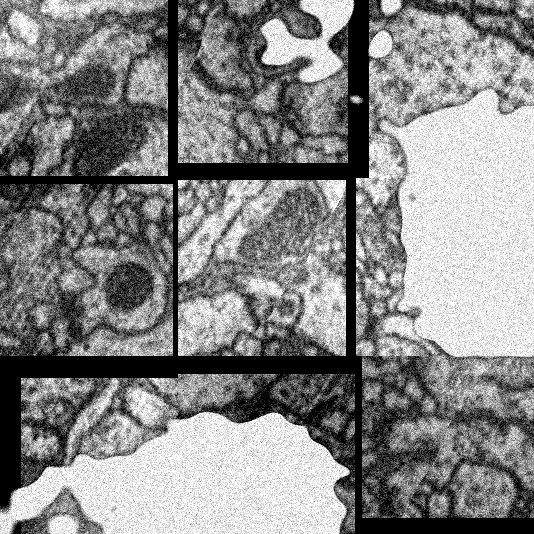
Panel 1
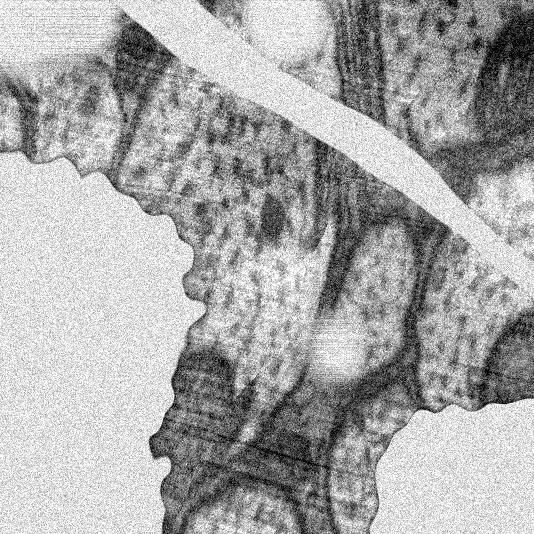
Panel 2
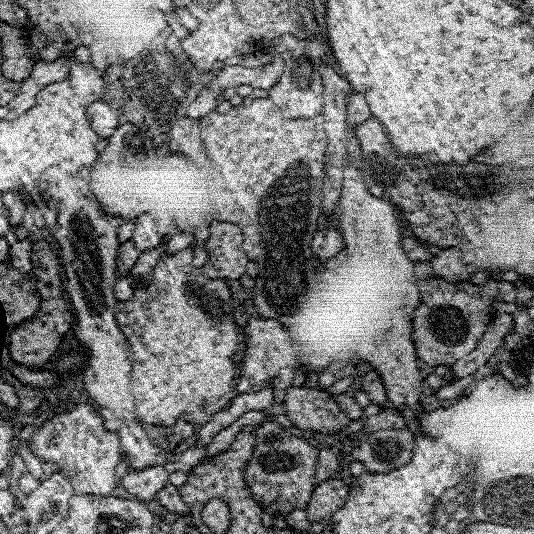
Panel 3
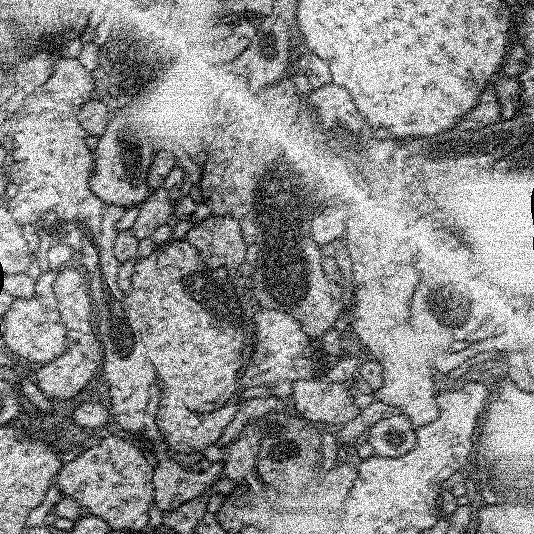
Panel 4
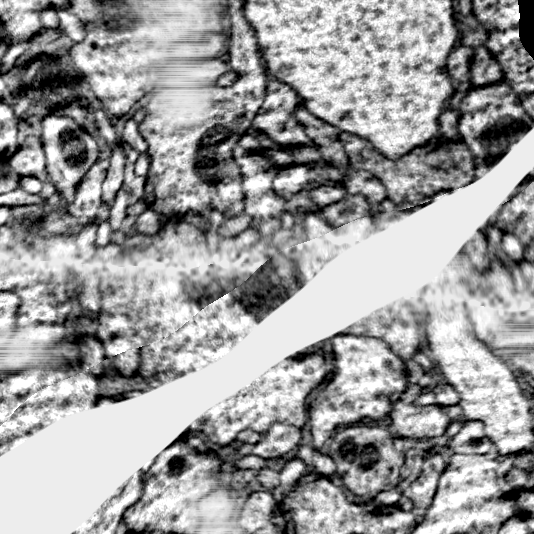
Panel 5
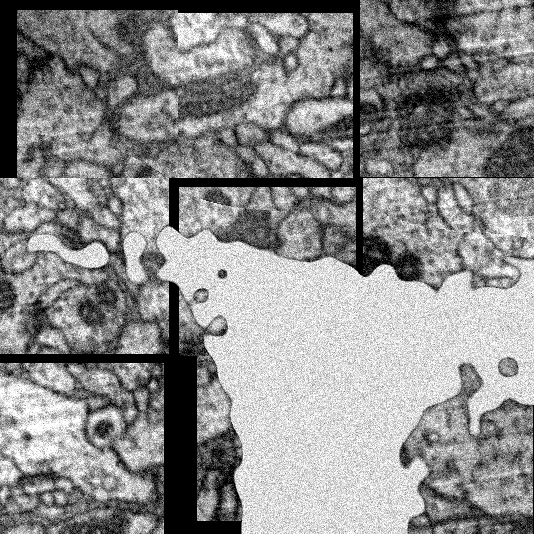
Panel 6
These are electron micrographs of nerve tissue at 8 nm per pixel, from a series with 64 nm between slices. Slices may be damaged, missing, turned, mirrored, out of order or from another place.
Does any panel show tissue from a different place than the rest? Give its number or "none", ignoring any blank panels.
2

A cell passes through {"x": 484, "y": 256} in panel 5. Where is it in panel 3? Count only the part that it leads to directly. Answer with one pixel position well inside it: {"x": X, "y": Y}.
{"x": 447, "y": 266}

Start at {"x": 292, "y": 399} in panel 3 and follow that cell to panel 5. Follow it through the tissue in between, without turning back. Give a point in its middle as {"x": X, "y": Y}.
{"x": 421, "y": 423}

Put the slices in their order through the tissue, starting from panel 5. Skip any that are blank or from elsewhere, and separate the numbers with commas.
5, 1, 6, 4, 3

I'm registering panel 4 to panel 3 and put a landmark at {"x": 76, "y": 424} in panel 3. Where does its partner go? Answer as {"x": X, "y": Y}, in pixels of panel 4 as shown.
{"x": 109, "y": 459}

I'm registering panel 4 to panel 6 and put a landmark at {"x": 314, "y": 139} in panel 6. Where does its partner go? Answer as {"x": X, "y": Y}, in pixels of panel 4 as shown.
{"x": 139, "y": 173}

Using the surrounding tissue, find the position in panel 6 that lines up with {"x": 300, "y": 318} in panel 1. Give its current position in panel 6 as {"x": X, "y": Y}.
{"x": 84, "y": 421}

